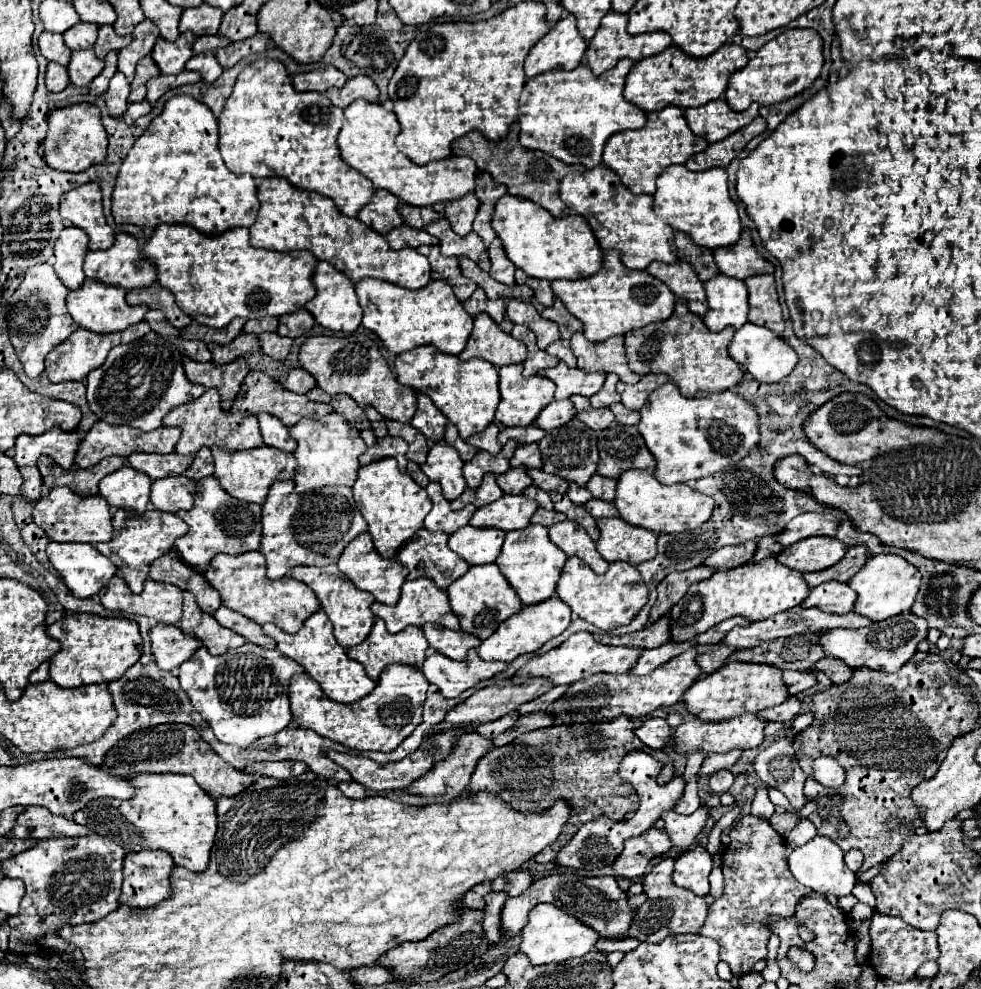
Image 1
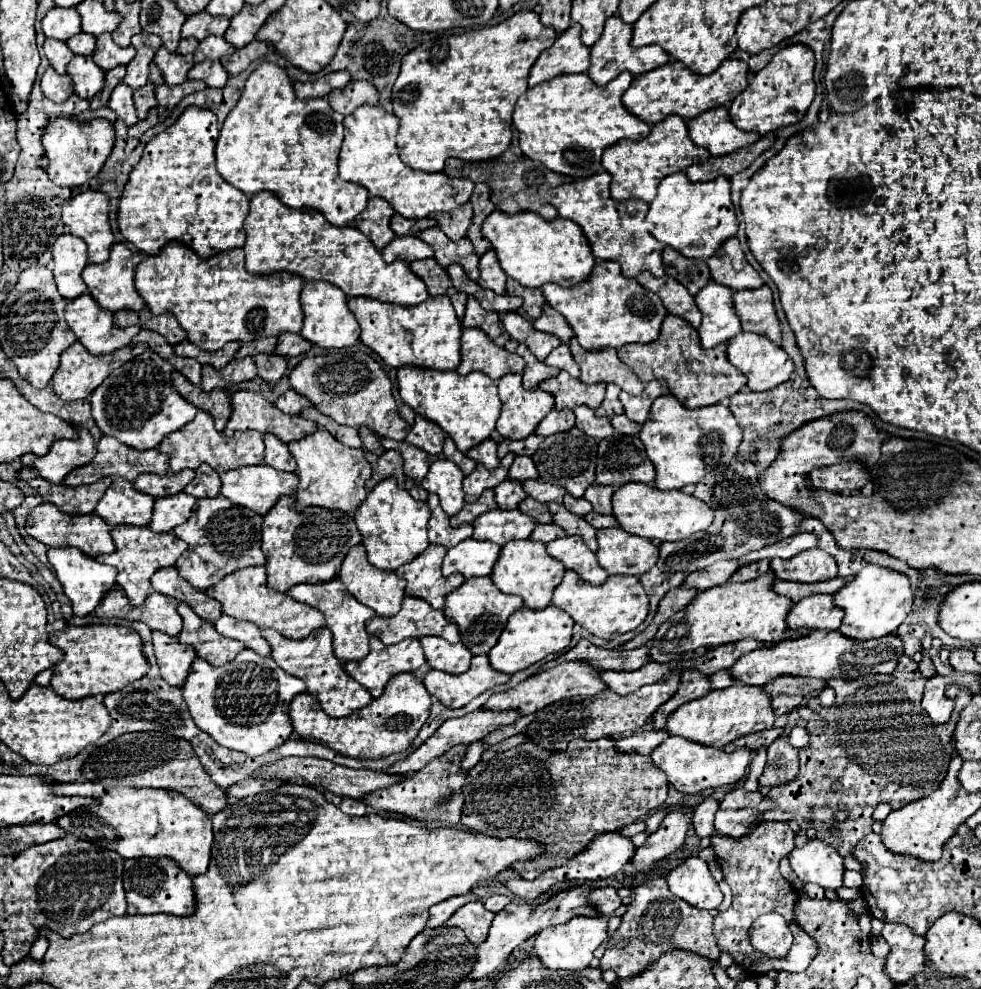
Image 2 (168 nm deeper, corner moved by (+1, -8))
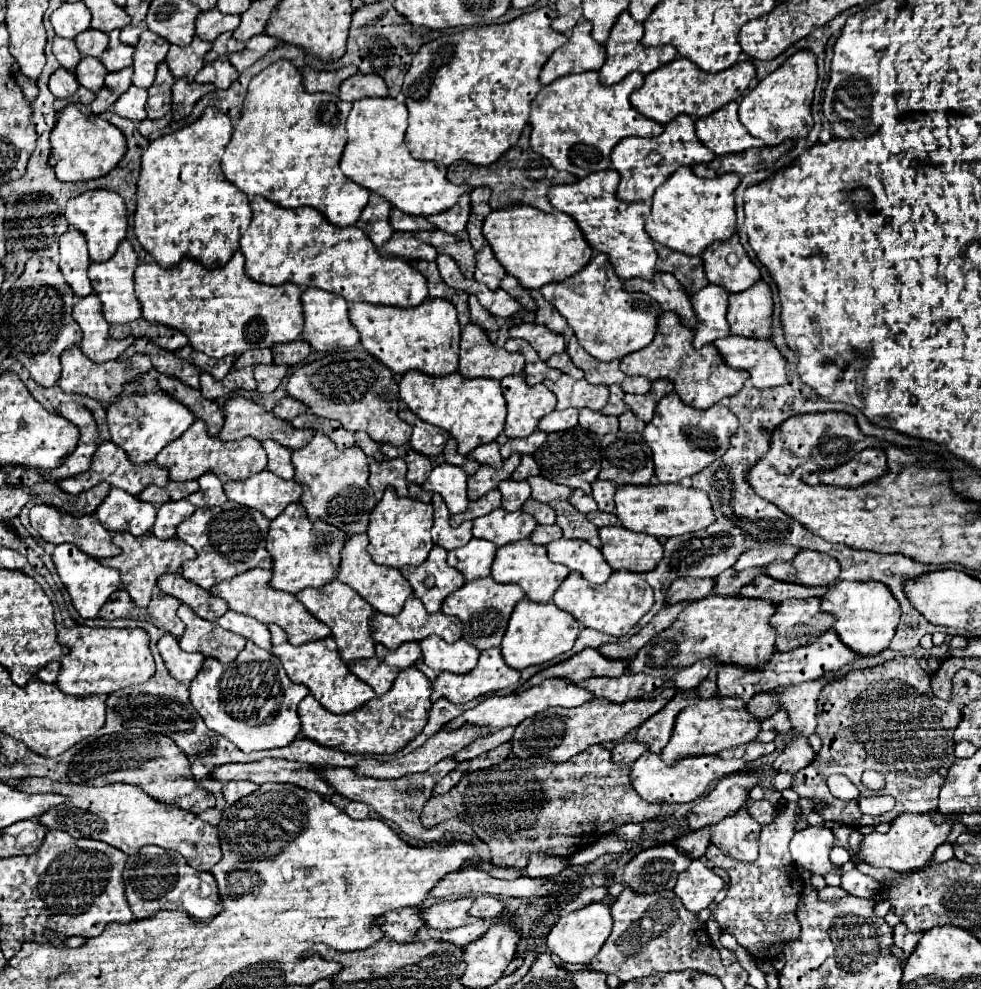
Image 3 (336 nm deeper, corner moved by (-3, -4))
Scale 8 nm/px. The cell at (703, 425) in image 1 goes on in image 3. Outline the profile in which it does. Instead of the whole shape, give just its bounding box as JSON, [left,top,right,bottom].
[643,393,737,483]

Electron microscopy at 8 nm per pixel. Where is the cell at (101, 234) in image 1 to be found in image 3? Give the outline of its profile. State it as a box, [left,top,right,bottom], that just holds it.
[65,189,127,263]

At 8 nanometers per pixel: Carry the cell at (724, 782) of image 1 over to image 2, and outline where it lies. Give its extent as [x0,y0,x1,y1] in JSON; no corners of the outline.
[693,797,719,837]

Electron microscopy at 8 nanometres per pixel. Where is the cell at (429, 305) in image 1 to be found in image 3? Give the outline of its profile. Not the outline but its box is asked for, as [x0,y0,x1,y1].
[349,299,461,377]

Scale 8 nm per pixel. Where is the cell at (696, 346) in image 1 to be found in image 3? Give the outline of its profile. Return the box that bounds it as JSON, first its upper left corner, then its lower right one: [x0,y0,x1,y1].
[621,313,749,409]

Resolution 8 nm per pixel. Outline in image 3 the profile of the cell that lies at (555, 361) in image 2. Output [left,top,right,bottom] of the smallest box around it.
[547,353,583,379]

